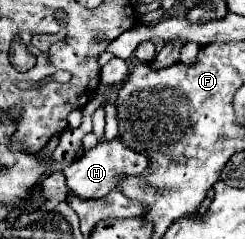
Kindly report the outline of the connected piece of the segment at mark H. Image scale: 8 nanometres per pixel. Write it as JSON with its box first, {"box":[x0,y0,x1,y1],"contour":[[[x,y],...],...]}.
{"box":[63,137,147,199],"contour":[[[115,137],[113,141],[101,141],[93,149],[85,151],[79,159],[75,159],[69,167],[63,169],[67,177],[67,187],[71,193],[85,197],[85,199],[99,199],[107,195],[109,191],[117,189],[117,183],[123,177],[137,177],[145,171],[147,167],[147,157],[143,153],[137,153],[131,149],[121,137]]]}

